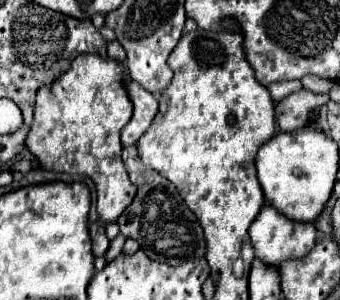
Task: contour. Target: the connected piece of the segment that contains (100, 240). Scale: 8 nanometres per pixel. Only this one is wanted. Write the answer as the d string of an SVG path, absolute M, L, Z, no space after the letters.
M102 223L90 225L90 237L92 237L92 253L96 257L102 257L108 251L108 245L110 245L110 239L106 237L104 225Z

